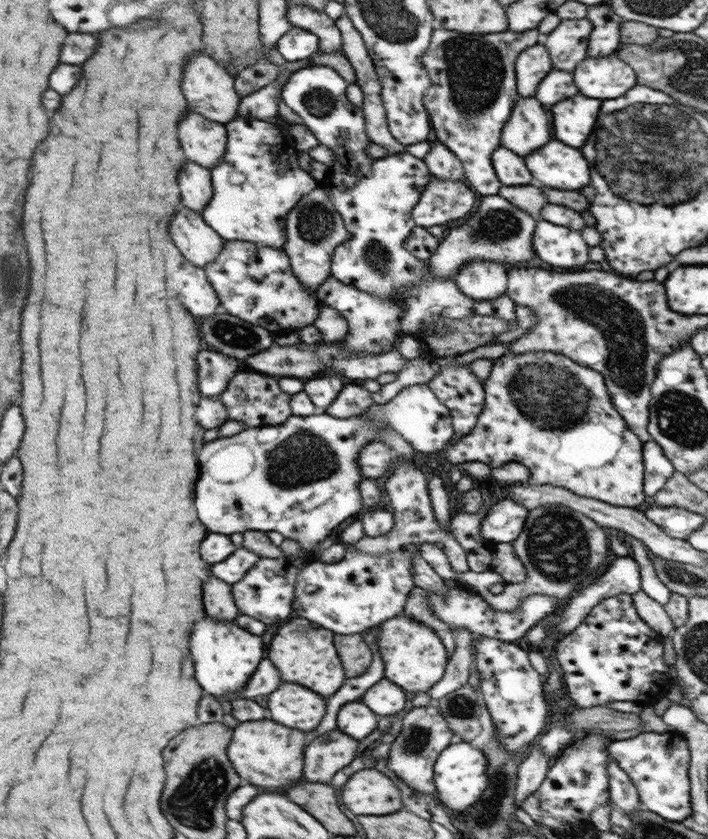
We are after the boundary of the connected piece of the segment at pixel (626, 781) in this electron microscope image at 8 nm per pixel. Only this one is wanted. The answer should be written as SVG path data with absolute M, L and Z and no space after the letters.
M609 756L607 773L610 783L609 795L614 808L627 813L643 808L636 785L611 756Z

